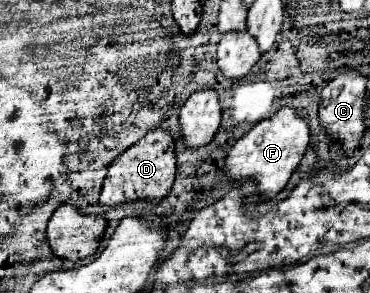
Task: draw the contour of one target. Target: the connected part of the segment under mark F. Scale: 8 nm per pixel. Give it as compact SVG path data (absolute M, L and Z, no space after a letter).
M284 106L272 118L258 122L246 136L242 136L226 158L226 174L234 180L254 178L258 182L258 192L266 198L274 198L290 180L292 172L300 164L306 148L310 144L308 120L298 116L294 108Z

